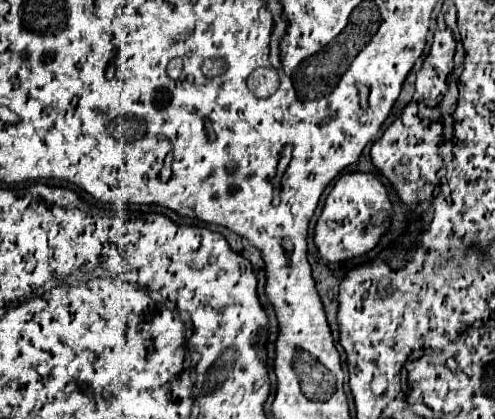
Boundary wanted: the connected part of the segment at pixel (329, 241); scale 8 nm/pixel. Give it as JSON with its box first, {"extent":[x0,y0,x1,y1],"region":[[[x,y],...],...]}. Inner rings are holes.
{"extent":[313,173,391,261],"region":[[[345,173],[337,179],[317,219],[313,241],[323,259],[347,261],[371,251],[391,221],[391,203],[383,183],[371,173]]]}

